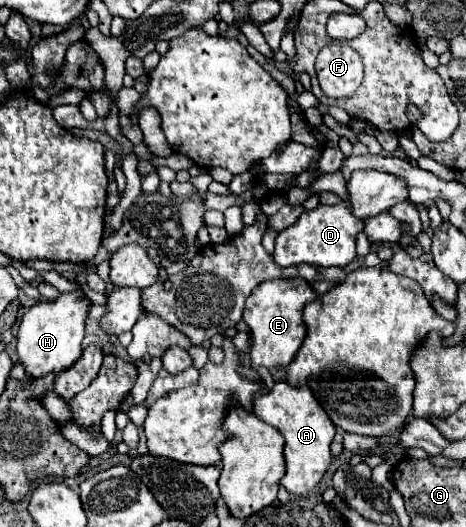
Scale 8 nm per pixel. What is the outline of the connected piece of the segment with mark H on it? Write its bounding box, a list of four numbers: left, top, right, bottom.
[16,293,90,377]

